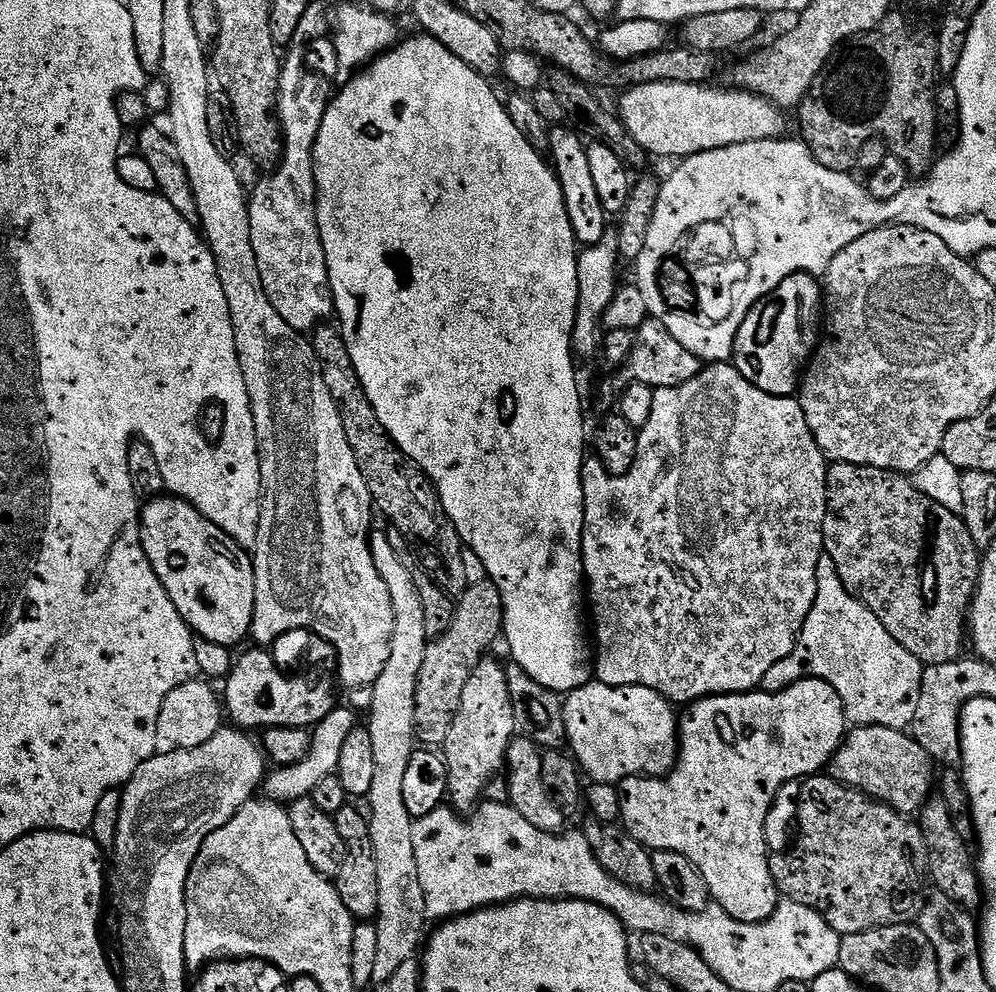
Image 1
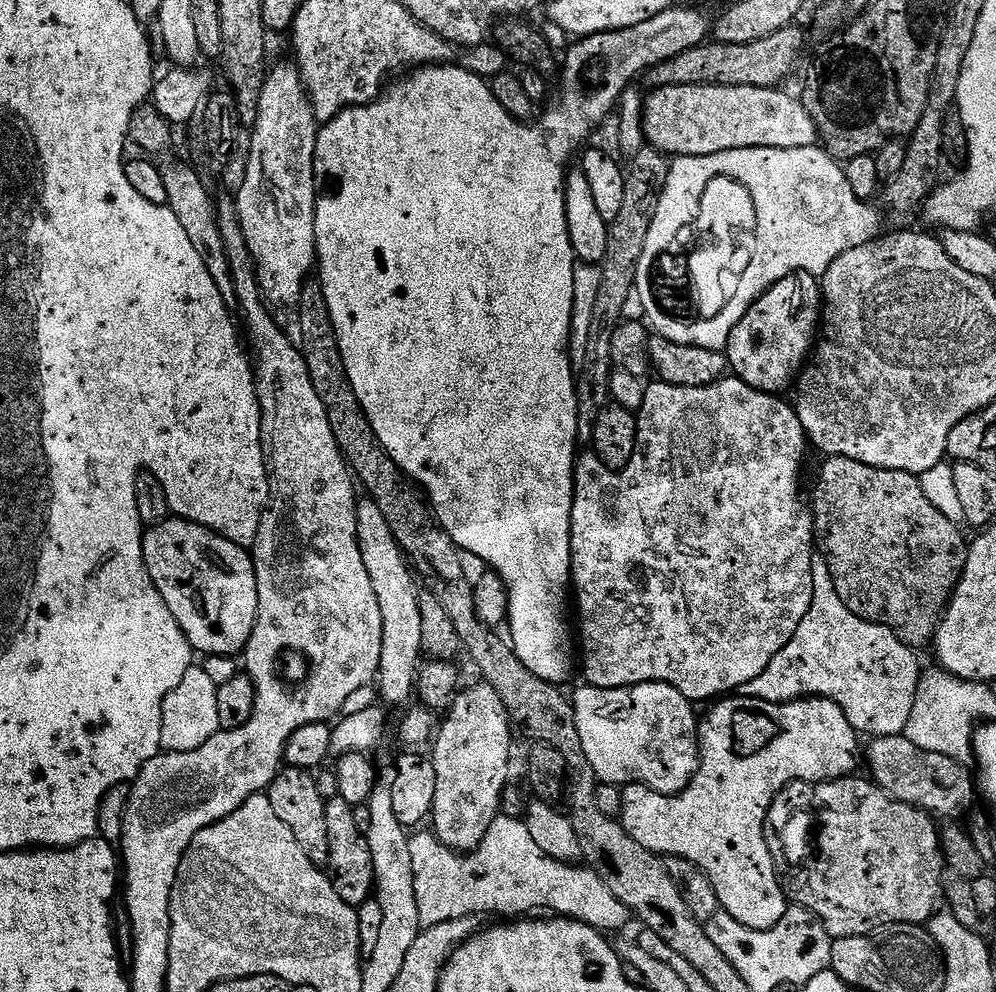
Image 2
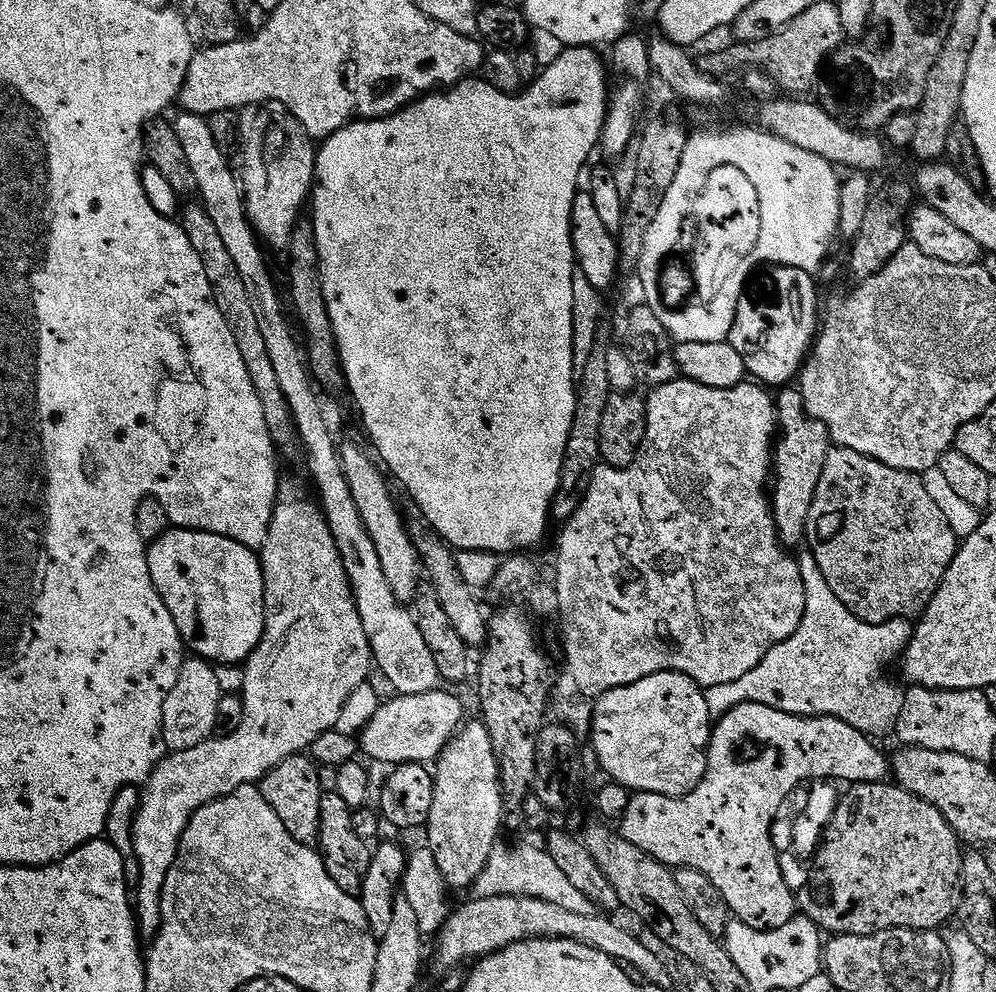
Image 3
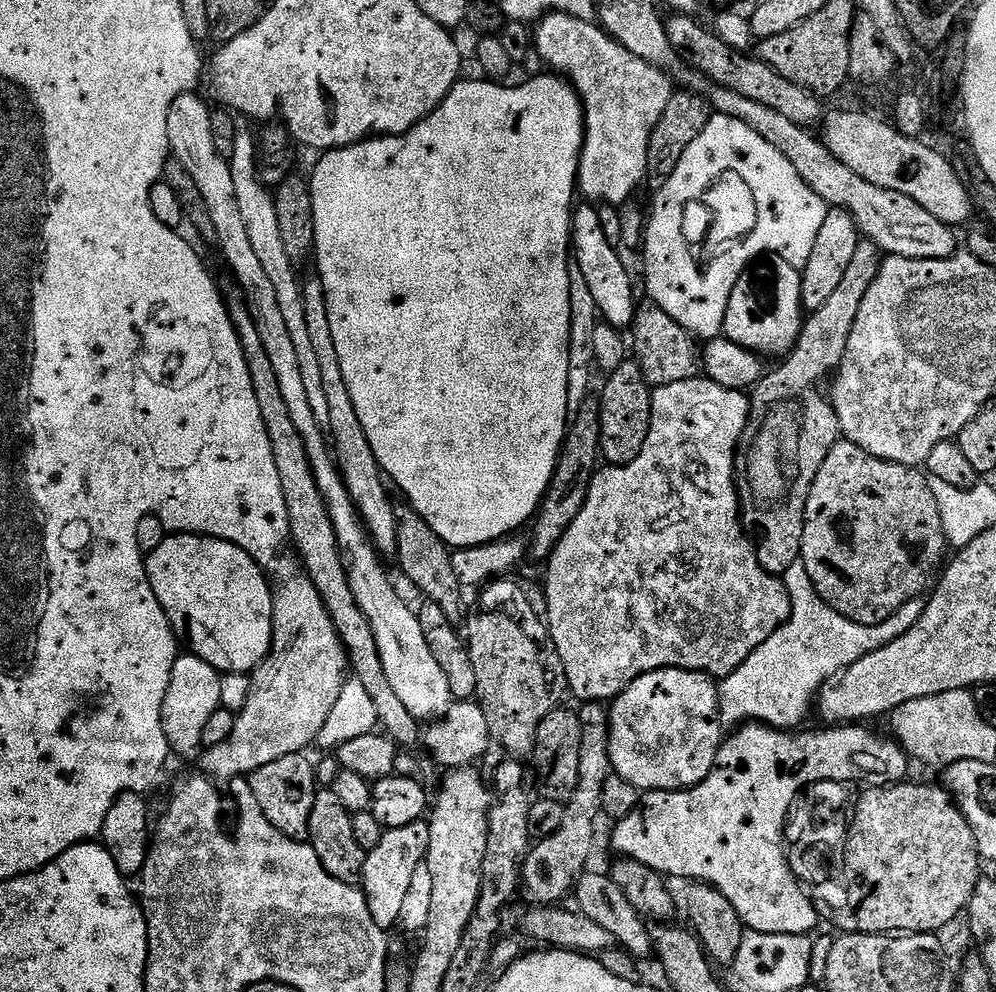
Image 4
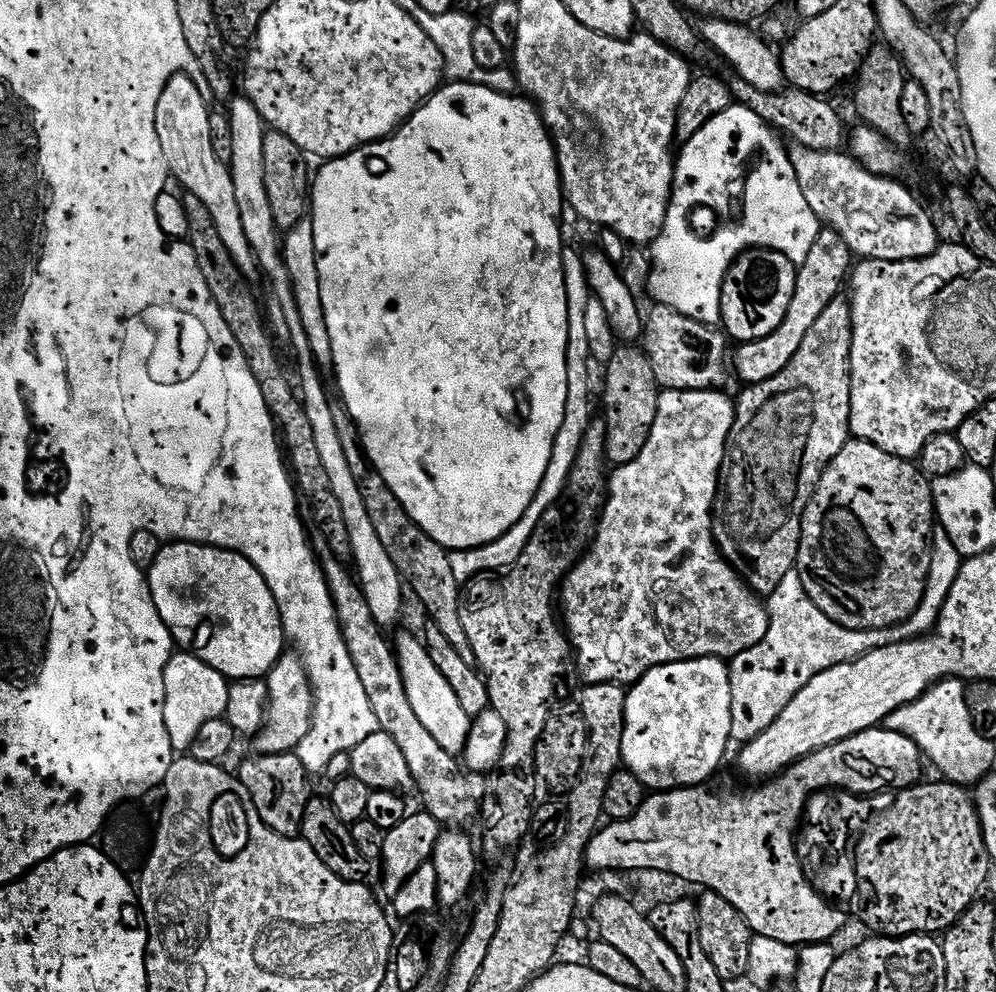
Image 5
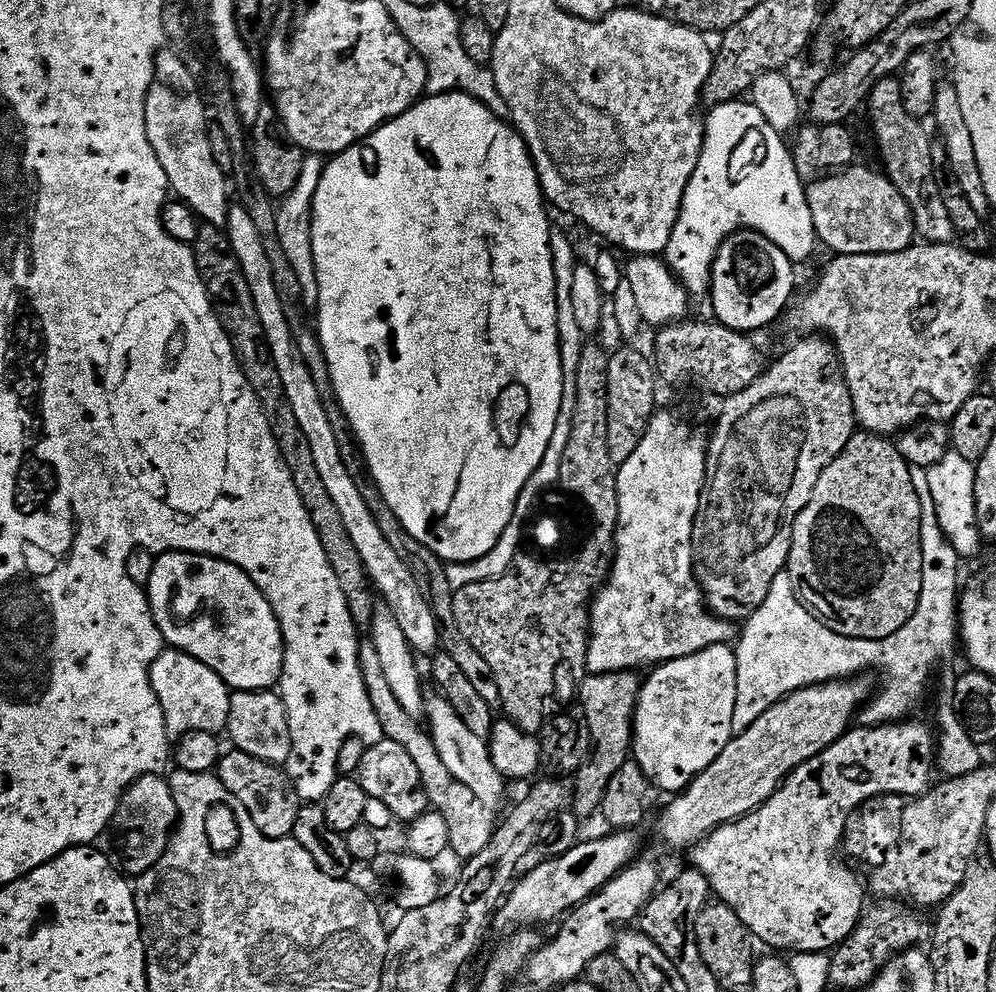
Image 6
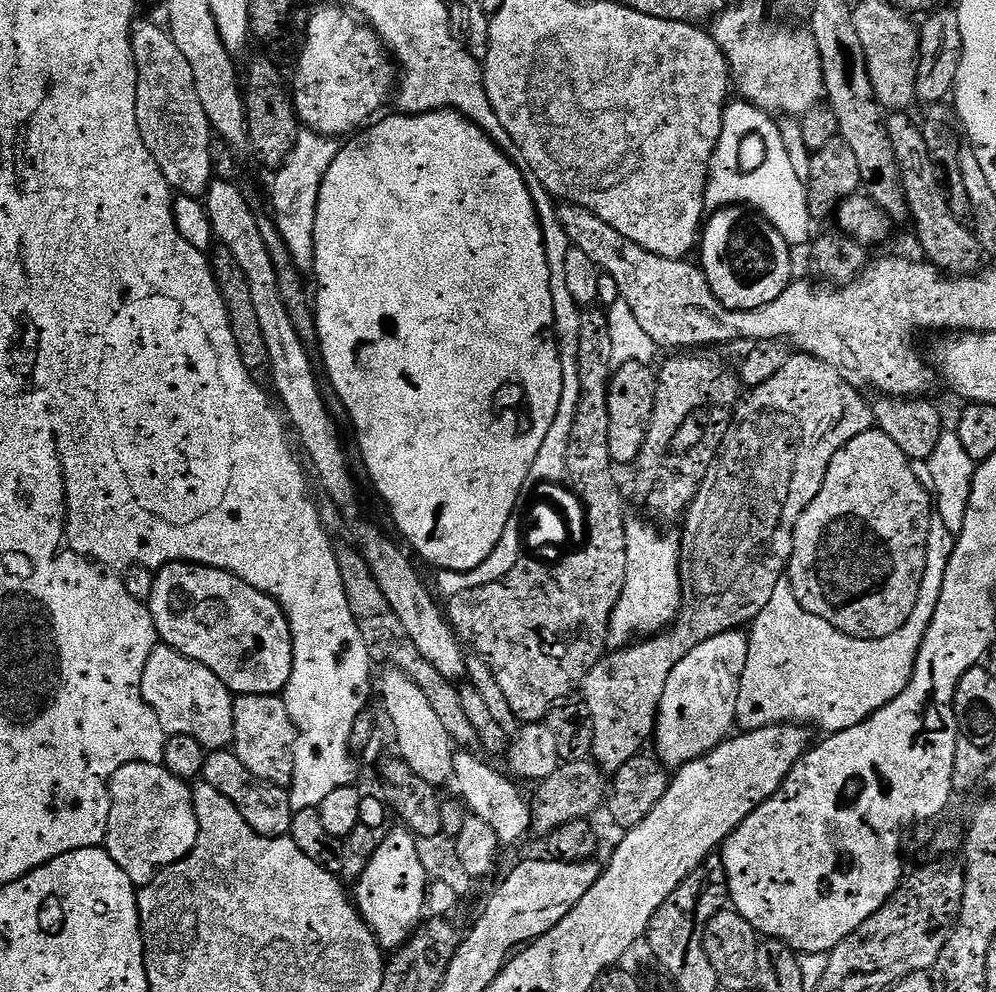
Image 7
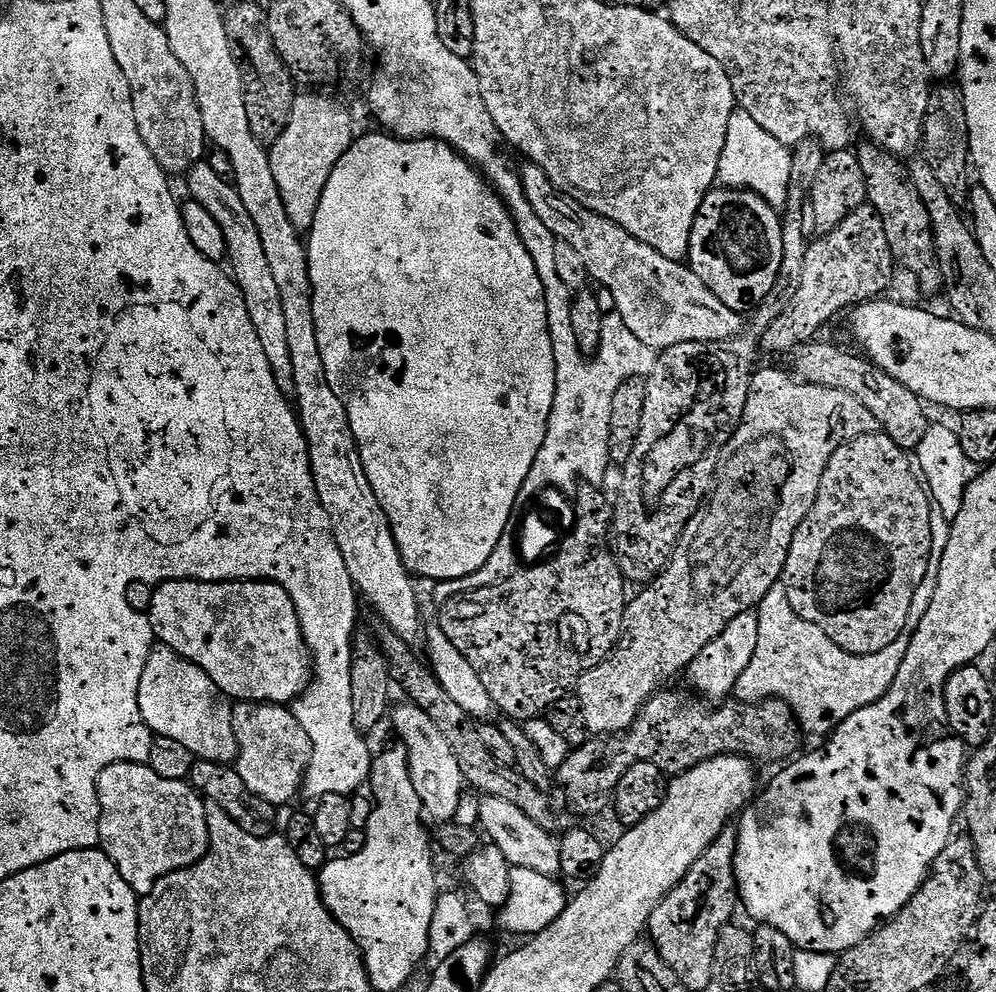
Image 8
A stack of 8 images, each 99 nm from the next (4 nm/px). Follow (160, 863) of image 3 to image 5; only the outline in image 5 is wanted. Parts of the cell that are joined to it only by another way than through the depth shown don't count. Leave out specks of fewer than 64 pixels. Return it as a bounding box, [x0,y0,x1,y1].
[254,654,312,756]

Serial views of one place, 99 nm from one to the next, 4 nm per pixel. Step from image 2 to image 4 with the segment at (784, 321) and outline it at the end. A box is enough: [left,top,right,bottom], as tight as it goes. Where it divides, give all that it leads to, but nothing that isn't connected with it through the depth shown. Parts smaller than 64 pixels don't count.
[723,258,805,358]

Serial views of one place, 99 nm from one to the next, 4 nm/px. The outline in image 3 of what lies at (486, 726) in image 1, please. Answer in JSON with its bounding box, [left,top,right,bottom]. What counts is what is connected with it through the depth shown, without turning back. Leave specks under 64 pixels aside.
[426,722,504,889]

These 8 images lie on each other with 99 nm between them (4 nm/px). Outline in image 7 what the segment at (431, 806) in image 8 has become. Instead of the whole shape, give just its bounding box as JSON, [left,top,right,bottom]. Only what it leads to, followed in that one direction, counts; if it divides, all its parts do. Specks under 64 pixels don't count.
[378,670,454,786]

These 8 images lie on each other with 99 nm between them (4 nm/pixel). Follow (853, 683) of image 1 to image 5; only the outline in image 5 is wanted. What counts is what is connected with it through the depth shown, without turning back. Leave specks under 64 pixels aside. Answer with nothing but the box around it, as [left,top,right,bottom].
[730,527,962,742]

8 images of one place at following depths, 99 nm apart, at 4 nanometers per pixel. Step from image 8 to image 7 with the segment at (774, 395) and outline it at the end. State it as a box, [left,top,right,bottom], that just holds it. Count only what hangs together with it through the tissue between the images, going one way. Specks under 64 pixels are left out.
[582,354,873,774]

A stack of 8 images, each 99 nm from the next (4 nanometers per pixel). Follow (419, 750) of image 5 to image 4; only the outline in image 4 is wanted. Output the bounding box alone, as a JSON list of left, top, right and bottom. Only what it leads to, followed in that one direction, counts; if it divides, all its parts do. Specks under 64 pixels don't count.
[222,287,421,748]

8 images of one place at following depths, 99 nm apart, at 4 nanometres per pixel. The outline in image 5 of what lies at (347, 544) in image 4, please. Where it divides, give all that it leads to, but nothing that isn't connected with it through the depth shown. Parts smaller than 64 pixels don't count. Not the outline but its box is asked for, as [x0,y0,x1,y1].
[156,74,473,754]

